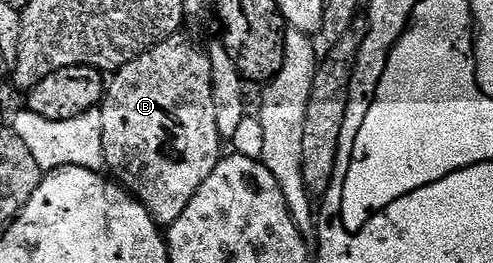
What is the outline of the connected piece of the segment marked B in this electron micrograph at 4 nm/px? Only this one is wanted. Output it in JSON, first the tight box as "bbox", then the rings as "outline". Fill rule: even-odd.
{"bbox":[101,34,221,226],"outline":[[[176,34],[114,73],[103,93],[101,142],[106,171],[142,202],[155,223],[169,226],[177,222],[185,214],[185,206],[189,206],[193,194],[201,190],[201,182],[213,174],[221,159],[208,53],[190,44],[183,34]]]}

